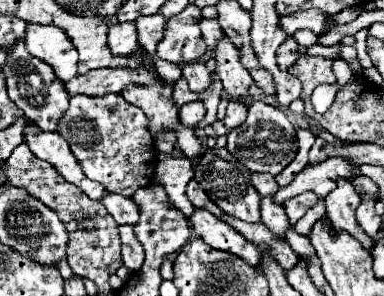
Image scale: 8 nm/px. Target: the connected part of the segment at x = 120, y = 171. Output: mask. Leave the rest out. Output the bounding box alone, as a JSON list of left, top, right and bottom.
[58,95,158,197]

